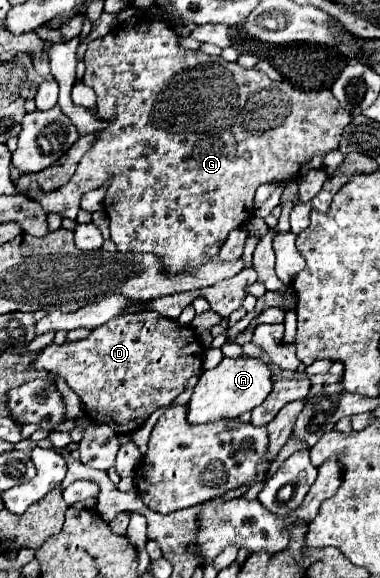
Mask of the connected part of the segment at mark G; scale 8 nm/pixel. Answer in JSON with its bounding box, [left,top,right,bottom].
[26,20,352,276]

